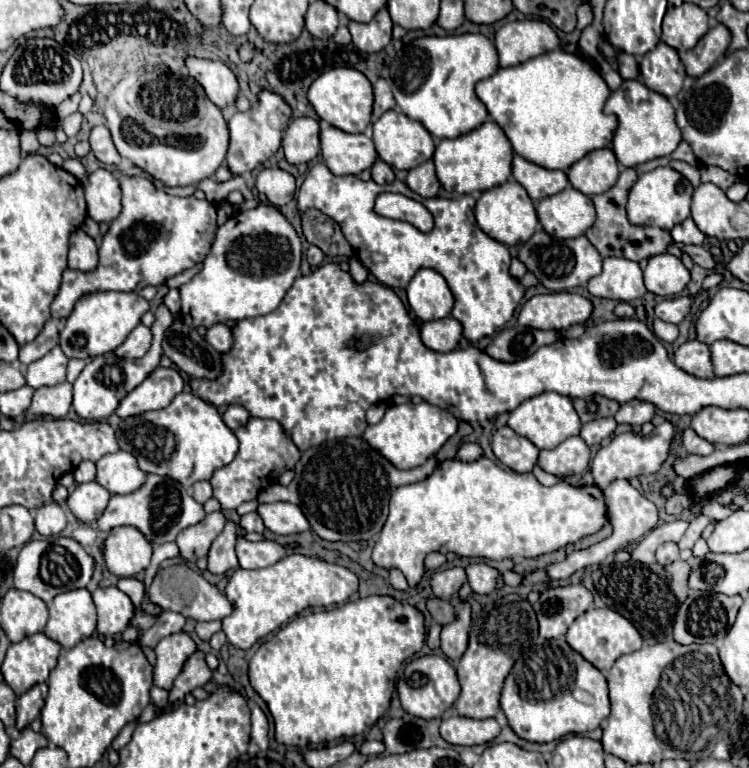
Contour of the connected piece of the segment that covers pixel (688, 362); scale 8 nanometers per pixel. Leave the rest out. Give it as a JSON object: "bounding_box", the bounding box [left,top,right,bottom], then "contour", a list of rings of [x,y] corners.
{"bounding_box":[674,340,714,378],"contour":[[[686,340],[674,352],[674,364],[684,372],[698,378],[714,378],[714,368],[710,362],[710,350],[698,340]]]}

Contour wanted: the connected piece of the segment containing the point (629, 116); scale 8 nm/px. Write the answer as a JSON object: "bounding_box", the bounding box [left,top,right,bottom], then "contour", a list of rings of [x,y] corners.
{"bounding_box":[604,80,682,166],"contour":[[[626,80],[618,90],[614,90],[604,106],[604,112],[618,116],[618,130],[612,140],[612,150],[624,166],[638,166],[660,156],[670,156],[682,140],[672,104],[658,92],[644,88],[638,80]]]}

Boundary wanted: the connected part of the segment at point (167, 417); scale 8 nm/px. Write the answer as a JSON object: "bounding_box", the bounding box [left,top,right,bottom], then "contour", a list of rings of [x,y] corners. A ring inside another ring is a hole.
{"bounding_box":[116,392,238,488],"contour":[[[190,392],[176,394],[162,410],[120,420],[116,442],[120,450],[136,456],[142,472],[168,476],[186,488],[198,480],[210,480],[212,472],[232,462],[238,452],[238,440],[222,422],[218,410]]]}

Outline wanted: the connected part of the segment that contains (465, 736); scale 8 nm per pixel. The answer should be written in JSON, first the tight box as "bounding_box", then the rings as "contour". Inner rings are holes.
{"bounding_box":[440,716,500,746],"contour":[[[450,716],[444,718],[440,724],[440,736],[450,744],[460,746],[474,746],[486,744],[500,734],[500,724],[494,718],[474,720],[464,716]]]}

